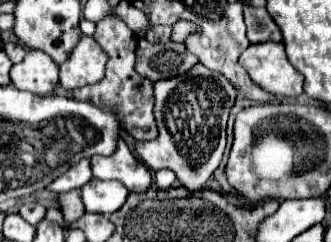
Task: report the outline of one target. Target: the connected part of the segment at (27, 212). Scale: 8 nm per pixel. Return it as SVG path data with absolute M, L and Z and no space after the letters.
M25 202L25 204L21 206L19 214L21 214L29 224L37 226L37 224L45 218L45 208L43 208L41 204L37 204L37 202Z

